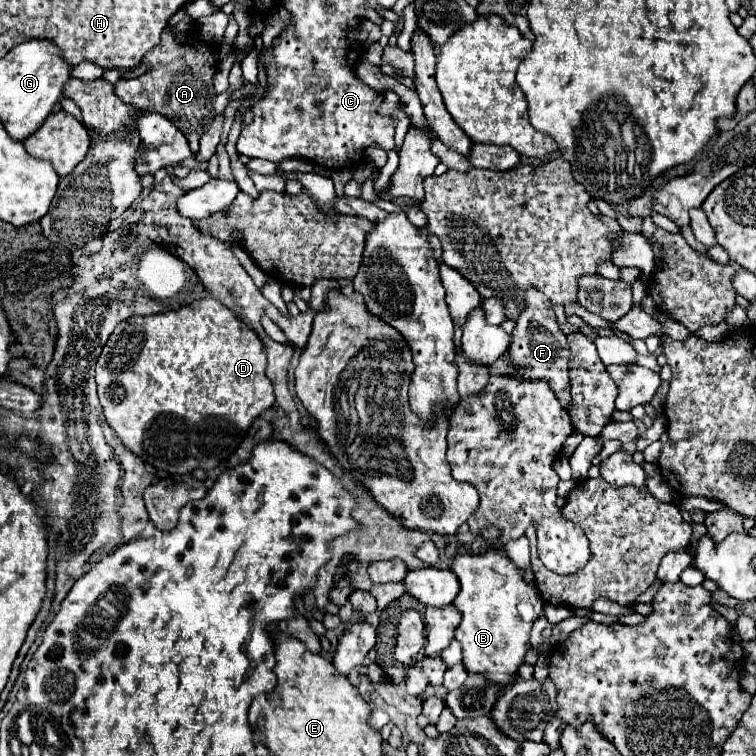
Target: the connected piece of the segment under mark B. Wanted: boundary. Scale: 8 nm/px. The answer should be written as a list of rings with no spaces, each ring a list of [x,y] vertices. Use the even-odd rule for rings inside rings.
[[[487,550],[485,554],[459,554],[451,570],[461,582],[455,608],[463,614],[455,640],[463,646],[463,666],[469,676],[481,676],[497,686],[509,686],[517,680],[519,668],[525,664],[529,650],[529,634],[533,622],[541,616],[543,600],[529,586],[515,564],[503,550]]]

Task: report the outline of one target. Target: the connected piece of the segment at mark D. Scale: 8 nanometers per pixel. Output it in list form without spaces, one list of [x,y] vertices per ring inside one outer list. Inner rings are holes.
[[[195,300],[189,306],[183,306],[179,310],[171,310],[171,312],[163,312],[163,314],[153,314],[153,316],[133,316],[125,322],[121,322],[113,334],[109,336],[107,344],[103,346],[103,352],[97,360],[97,368],[95,368],[95,382],[97,382],[97,394],[105,412],[105,420],[107,424],[115,430],[115,434],[121,438],[121,442],[133,450],[137,456],[141,456],[143,462],[155,466],[157,470],[165,470],[169,474],[187,474],[195,468],[201,470],[211,470],[215,468],[219,462],[223,462],[225,458],[229,458],[235,448],[241,444],[241,440],[247,434],[247,428],[251,426],[253,418],[265,414],[273,404],[275,404],[275,394],[273,394],[273,386],[271,380],[265,376],[265,346],[261,344],[259,336],[247,328],[241,320],[237,320],[233,316],[231,310],[227,310],[219,300]]]

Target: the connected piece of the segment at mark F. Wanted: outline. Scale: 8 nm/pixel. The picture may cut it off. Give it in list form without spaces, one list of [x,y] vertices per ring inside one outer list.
[[[525,292],[525,312],[521,312],[517,326],[511,334],[511,344],[507,348],[509,362],[511,362],[511,374],[517,380],[545,380],[549,388],[557,394],[557,400],[565,408],[565,412],[571,412],[571,384],[569,384],[569,344],[567,336],[559,328],[555,310],[549,304],[547,296],[541,296],[541,292]]]

